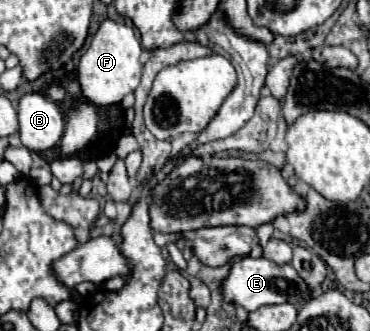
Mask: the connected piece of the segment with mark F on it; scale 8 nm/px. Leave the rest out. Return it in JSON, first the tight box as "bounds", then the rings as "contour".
{"bounds":[77,19,143,107],"contour":[[[105,19],[99,25],[97,33],[93,35],[89,49],[79,59],[77,79],[79,79],[83,101],[95,107],[105,107],[105,105],[119,103],[127,93],[135,91],[135,87],[141,81],[141,69],[143,69],[139,63],[141,51],[143,51],[141,39],[137,39],[131,27],[127,27],[125,23]]]}

